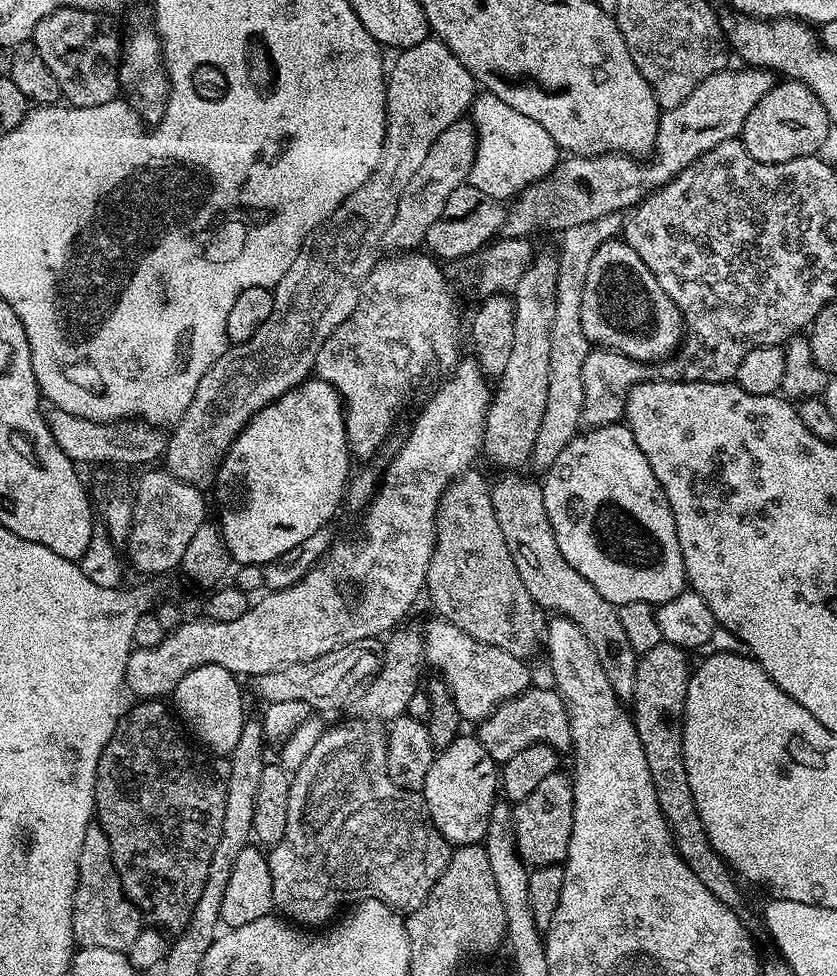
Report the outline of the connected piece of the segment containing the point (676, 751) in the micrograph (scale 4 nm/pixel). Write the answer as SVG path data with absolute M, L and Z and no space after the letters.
M663 642L654 646L654 650L643 653L636 662L636 681L630 711L636 722L642 750L646 754L646 766L650 766L650 778L656 787L658 804L662 806L664 817L668 819L680 856L720 901L732 906L737 903L737 881L730 875L729 865L708 841L702 818L698 818L698 810L694 806L694 794L690 794L690 782L686 778L682 734L690 675L688 656L689 653L685 649Z

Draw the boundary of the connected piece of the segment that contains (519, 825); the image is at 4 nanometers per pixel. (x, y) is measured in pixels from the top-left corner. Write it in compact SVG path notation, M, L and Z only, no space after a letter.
M564 770L550 774L524 800L515 805L512 826L516 829L516 846L529 866L560 864L568 859L570 834L574 826L574 790L572 777Z

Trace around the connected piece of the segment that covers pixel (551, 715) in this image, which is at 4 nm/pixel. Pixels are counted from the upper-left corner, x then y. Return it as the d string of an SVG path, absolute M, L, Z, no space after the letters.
M529 687L522 695L500 704L485 720L479 721L478 739L482 746L486 746L490 758L494 758L497 765L504 765L514 758L514 754L518 754L518 750L526 750L535 744L548 744L557 750L571 749L570 718L564 700L555 687L536 687Z

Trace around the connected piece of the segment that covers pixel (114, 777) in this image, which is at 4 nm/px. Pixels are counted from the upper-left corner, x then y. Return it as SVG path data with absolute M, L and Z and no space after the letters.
M144 698L132 709L125 711L116 724L114 734L110 734L110 742L102 750L98 758L98 770L96 771L96 781L94 782L94 809L95 823L106 834L110 842L112 851L112 861L116 867L116 872L120 876L120 881L124 887L124 892L128 895L128 901L140 911L141 917L151 927L163 930L168 934L179 934L190 922L190 914L194 906L198 906L198 898L202 898L202 890L206 886L206 874L210 874L210 858L214 858L214 850L218 846L218 838L222 834L222 818L226 814L226 794L225 785L188 749L186 741L180 737L180 732L176 729L178 725L177 717L173 709L164 705L165 701L160 698Z

